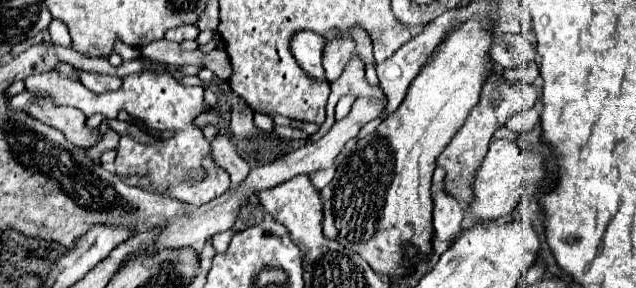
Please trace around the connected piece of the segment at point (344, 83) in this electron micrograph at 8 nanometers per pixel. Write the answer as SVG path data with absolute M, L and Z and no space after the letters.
M352 56L342 72L342 76L330 84L331 92L328 98L328 104L326 104L326 120L324 124L320 126L318 134L314 134L310 140L318 140L322 138L334 124L334 106L338 102L340 96L344 94L354 94L356 98L381 98L383 91L380 86L370 86L364 78L364 62L360 56Z

